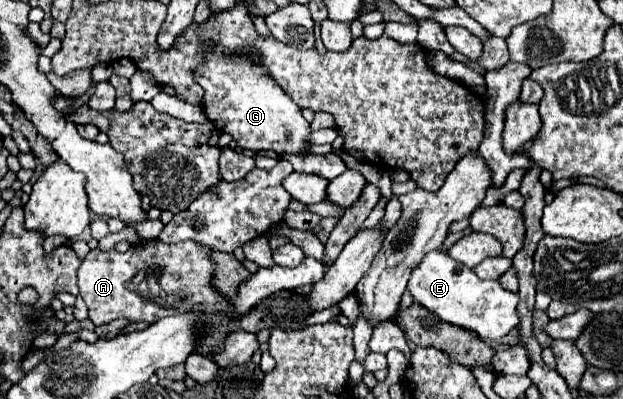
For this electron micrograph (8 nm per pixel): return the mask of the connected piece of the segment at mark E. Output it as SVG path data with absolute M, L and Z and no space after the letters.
M444 251L426 253L424 259L412 269L406 289L410 291L416 303L422 303L442 321L472 329L482 339L500 339L518 325L518 295L502 289L498 281L478 279L478 275L470 267L458 263Z

